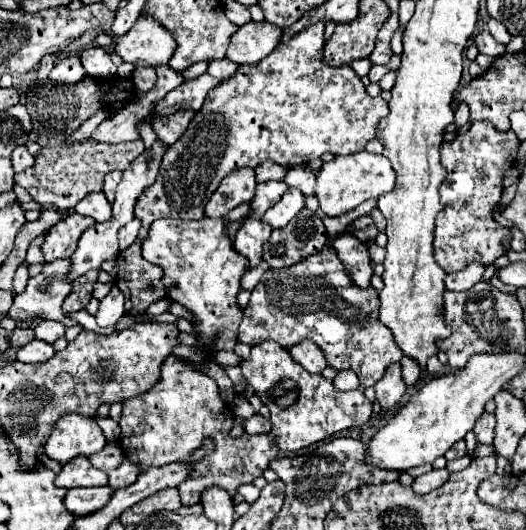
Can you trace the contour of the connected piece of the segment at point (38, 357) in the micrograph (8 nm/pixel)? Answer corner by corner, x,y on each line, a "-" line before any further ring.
32,340
30,344
22,346
16,354
20,362
46,362
54,356
54,346
44,340

